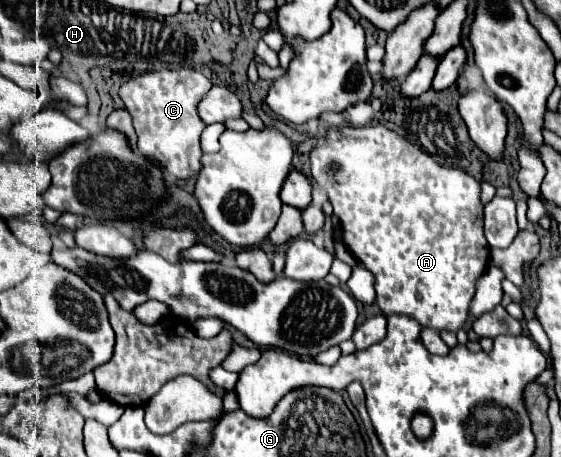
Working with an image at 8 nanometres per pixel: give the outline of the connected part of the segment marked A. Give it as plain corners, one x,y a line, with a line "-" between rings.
341,127
329,129
327,139
311,151
311,177
327,191
329,201
333,205
333,213
339,217
343,225
343,241
347,249
375,275
377,279
377,305
381,307
383,315
407,315
415,317
421,327
431,327
435,331
459,331
469,317
469,303
475,293
475,281
485,273
487,259
489,259
489,245
483,235
483,205
479,201
479,181
455,167
441,167
431,155
423,153
419,147
411,145
407,139
399,137
397,133
385,127

